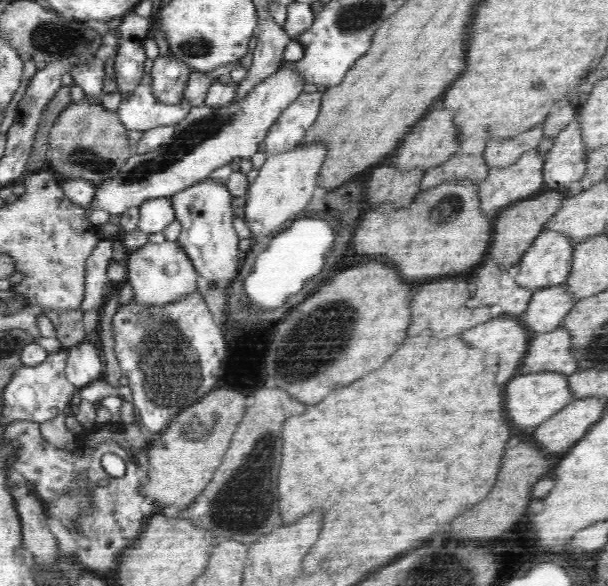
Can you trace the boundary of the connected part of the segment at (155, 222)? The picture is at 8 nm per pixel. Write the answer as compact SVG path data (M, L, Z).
M170 197L146 200L140 204L139 210L138 229L145 234L163 232L176 219Z

